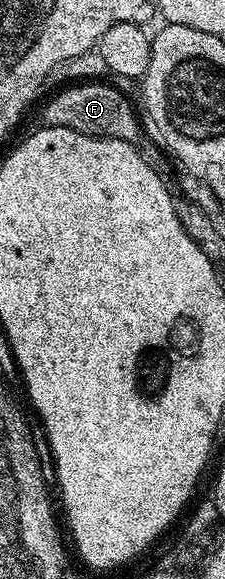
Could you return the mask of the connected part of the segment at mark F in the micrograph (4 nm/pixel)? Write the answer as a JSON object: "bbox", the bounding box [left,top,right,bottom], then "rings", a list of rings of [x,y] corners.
{"bbox":[42,83,180,187],"rings":[[[71,83],[71,84],[68,84],[68,85],[66,86],[68,89],[63,89],[63,90],[61,90],[60,93],[57,94],[56,97],[53,98],[52,101],[49,102],[47,106],[44,107],[44,109],[43,109],[43,121],[42,121],[42,124],[43,124],[44,126],[52,125],[53,127],[69,127],[70,129],[72,129],[73,131],[77,131],[77,132],[80,133],[81,135],[89,135],[90,137],[108,137],[109,139],[121,139],[121,140],[124,141],[125,143],[129,143],[133,148],[135,148],[136,151],[138,151],[138,153],[141,155],[141,159],[145,159],[145,163],[149,163],[149,167],[153,167],[153,171],[154,171],[155,174],[157,174],[158,177],[161,179],[161,183],[165,183],[168,187],[175,187],[175,186],[178,186],[178,185],[180,184],[180,174],[177,172],[177,169],[176,169],[175,165],[172,164],[172,158],[171,158],[170,156],[165,155],[164,150],[161,148],[161,146],[160,146],[160,144],[159,144],[159,142],[158,142],[158,140],[156,140],[156,138],[155,138],[154,136],[152,136],[152,134],[151,134],[150,132],[148,132],[148,130],[145,128],[144,122],[141,120],[140,114],[137,112],[137,109],[136,109],[136,113],[137,113],[137,114],[135,114],[135,109],[134,109],[133,106],[131,106],[131,101],[130,101],[130,99],[127,98],[126,95],[123,94],[121,90],[119,90],[119,89],[114,89],[114,87],[111,86],[111,85],[103,85],[103,84],[107,84],[107,83]]]}

